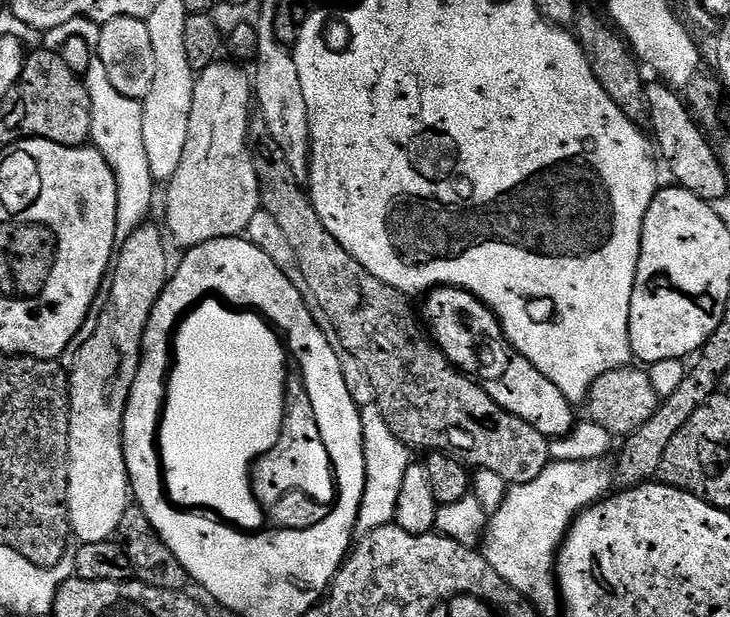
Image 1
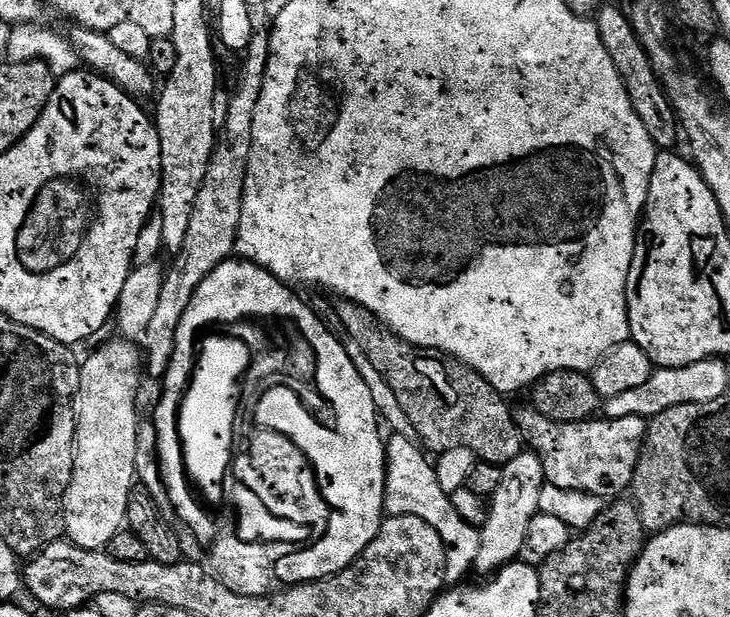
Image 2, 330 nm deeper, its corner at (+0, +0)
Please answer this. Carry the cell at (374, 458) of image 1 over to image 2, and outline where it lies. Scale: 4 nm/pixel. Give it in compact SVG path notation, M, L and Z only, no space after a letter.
M389 435L386 440L386 486L384 487L384 511L388 516L413 516L422 518L422 522L434 526L442 538L447 550L446 581L449 585L456 586L469 579L468 571L471 573L476 567L478 550L480 549L480 529L470 526L458 510L454 510L452 497L442 490L442 485L438 483L435 463L426 455L425 449L416 440L411 440L405 436Z

